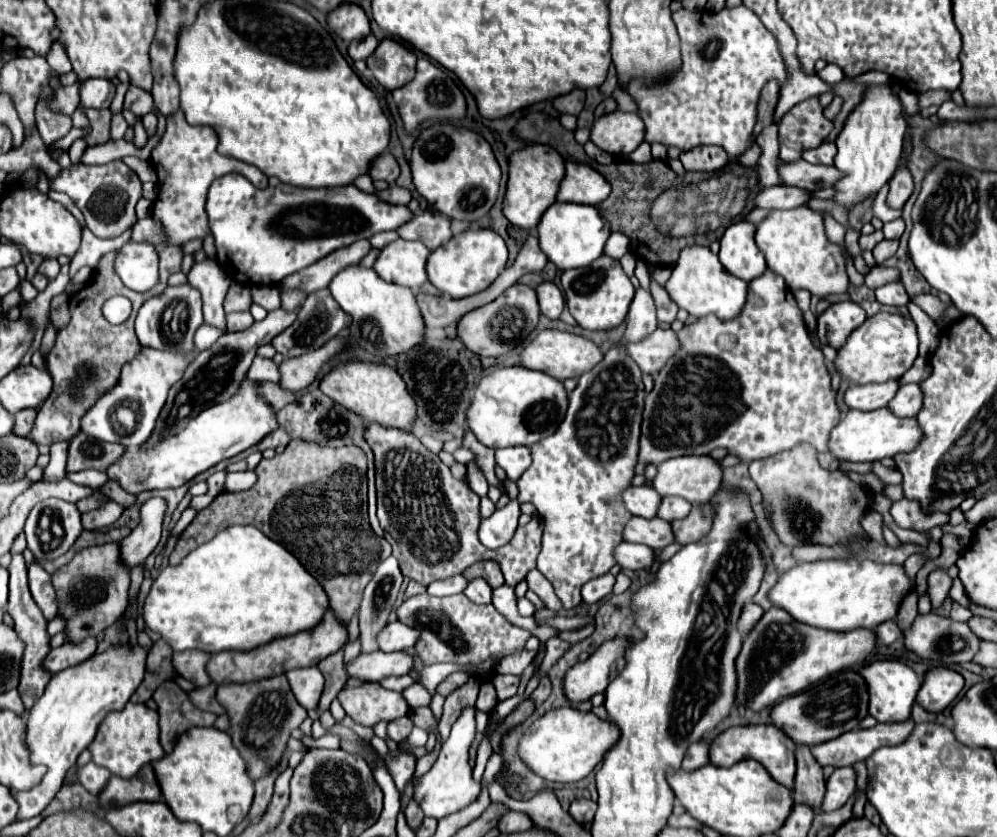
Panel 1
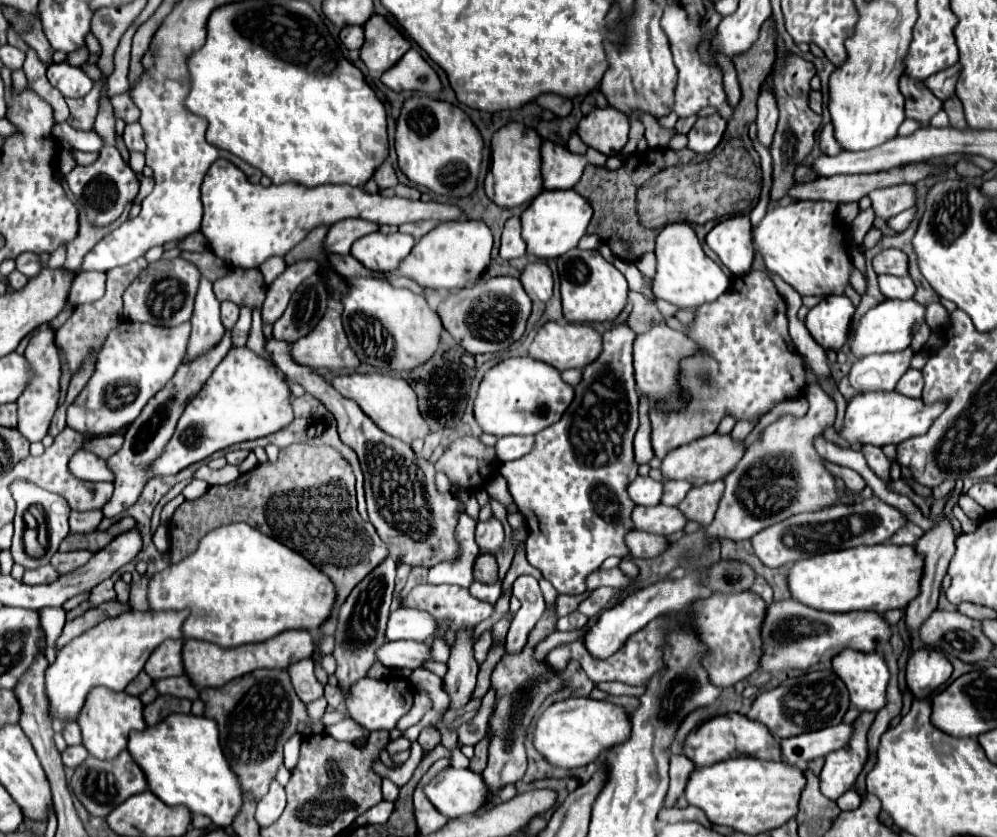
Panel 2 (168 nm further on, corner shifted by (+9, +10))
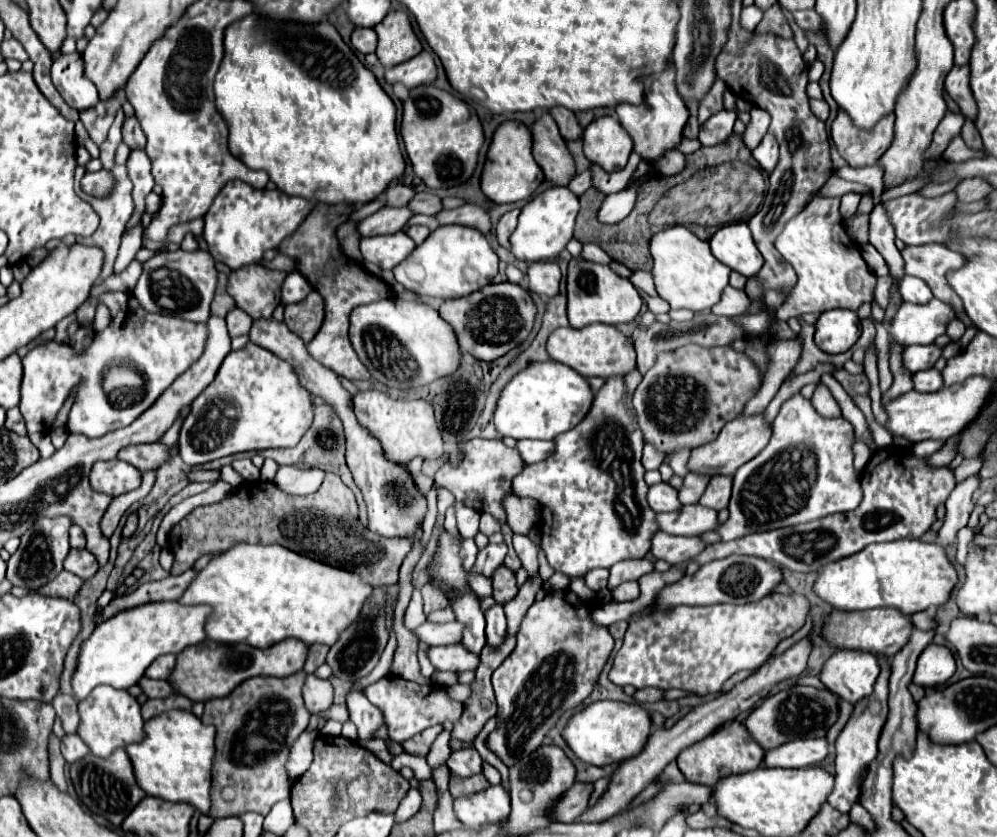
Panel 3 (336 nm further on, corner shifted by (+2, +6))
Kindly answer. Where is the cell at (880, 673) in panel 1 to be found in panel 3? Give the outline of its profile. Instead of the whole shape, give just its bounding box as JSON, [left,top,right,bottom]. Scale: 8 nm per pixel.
[821,649,879,703]

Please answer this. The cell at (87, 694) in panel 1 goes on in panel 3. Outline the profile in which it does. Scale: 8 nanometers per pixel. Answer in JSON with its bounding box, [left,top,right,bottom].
[71,601,209,699]

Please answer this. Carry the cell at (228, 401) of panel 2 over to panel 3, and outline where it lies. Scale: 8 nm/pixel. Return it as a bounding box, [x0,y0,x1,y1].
[179,343,313,465]

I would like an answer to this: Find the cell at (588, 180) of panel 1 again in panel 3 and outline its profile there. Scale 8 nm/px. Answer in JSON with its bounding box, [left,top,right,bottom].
[531,111,575,185]

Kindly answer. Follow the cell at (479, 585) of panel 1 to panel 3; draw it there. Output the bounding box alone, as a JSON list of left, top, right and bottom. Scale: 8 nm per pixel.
[485,605,507,649]

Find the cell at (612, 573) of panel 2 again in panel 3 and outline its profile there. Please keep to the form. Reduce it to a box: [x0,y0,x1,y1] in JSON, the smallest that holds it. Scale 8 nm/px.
[609,559,653,587]

